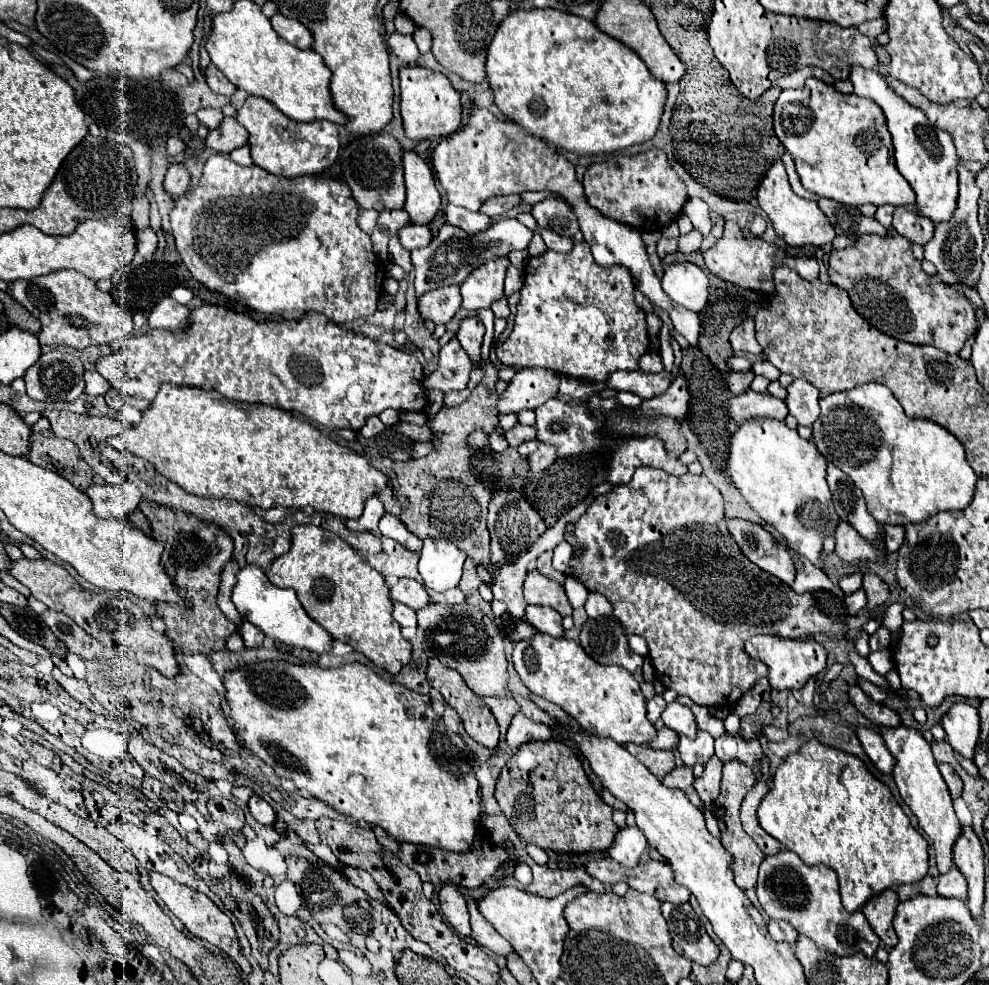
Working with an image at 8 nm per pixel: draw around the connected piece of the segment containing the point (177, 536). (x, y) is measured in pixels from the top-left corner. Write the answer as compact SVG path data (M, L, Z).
M141 501L141 511L147 515L151 523L151 537L159 543L163 543L163 555L161 555L161 565L169 573L169 577L175 583L177 593L181 599L189 601L189 607L173 605L173 603L155 603L157 617L165 625L165 635L179 645L185 651L209 655L211 651L223 651L227 647L227 639L237 633L237 627L223 617L223 613L217 607L217 591L219 591L219 581L221 581L221 569L227 565L231 559L231 553L213 553L211 541L205 541L199 535L199 529L203 527L197 517L175 511L163 505L155 505L151 501Z

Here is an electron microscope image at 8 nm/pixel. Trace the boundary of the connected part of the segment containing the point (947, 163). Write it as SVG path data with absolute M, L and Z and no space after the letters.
M853 67L849 79L855 85L855 95L877 103L887 117L887 127L895 147L895 163L917 195L919 213L935 223L949 221L957 207L957 153L949 133L931 125L925 113L901 99L875 69Z

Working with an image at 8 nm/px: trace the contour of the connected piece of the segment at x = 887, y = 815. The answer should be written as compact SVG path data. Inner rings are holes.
M817 739L807 741L799 753L789 755L777 767L773 775L773 785L769 793L763 797L757 809L757 817L759 817L761 827L771 837L775 837L783 847L797 853L803 863L827 865L835 869L841 883L843 907L849 913L853 913L865 905L861 911L865 913L873 931L881 937L881 941L887 947L897 945L893 917L897 913L899 897L895 889L889 889L889 887L899 887L905 883L919 883L927 875L927 869L929 869L927 847L929 845L923 839L923 835L917 833L917 829L909 823L909 817L903 813L901 805L895 801L889 787L883 785L877 777L873 777L873 773L865 767L865 763L859 757L827 747L819 743Z

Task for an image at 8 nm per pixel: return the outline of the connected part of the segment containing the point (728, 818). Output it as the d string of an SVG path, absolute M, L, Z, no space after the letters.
M729 761L723 765L723 781L721 781L721 793L715 799L715 815L717 815L717 823L721 829L721 841L725 845L725 849L735 857L735 865L733 865L733 873L735 873L735 883L741 889L753 889L757 885L757 871L761 861L765 859L763 851L757 847L757 843L743 831L741 821L739 821L739 807L743 803L743 797L747 795L747 791L755 785L755 775L753 771L739 763L739 761Z

